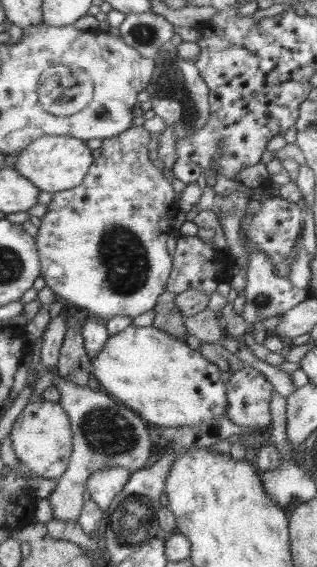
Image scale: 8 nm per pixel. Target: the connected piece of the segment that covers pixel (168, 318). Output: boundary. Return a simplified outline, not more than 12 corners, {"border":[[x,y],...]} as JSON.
{"border":[[165,288],[157,298],[152,327],[186,342],[176,294]]}

